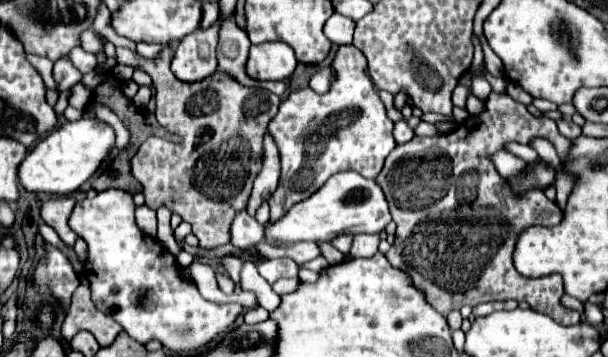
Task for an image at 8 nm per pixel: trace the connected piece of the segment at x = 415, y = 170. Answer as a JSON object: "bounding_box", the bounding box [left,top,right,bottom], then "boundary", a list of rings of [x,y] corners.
{"bounding_box":[376,92,580,326],"boundary":[[[492,92],[484,102],[484,110],[470,116],[470,126],[458,124],[440,136],[414,136],[388,154],[376,178],[398,224],[396,242],[386,258],[394,268],[408,274],[412,284],[426,294],[426,302],[440,314],[448,316],[464,304],[474,308],[490,300],[524,300],[532,310],[548,314],[564,326],[578,324],[580,316],[560,304],[564,286],[560,274],[526,278],[512,264],[516,238],[526,226],[556,226],[562,220],[560,206],[548,200],[544,192],[516,194],[490,162],[490,154],[506,150],[510,142],[530,146],[534,138],[552,142],[566,164],[572,142],[558,132],[554,120],[536,118],[508,94]]]}

